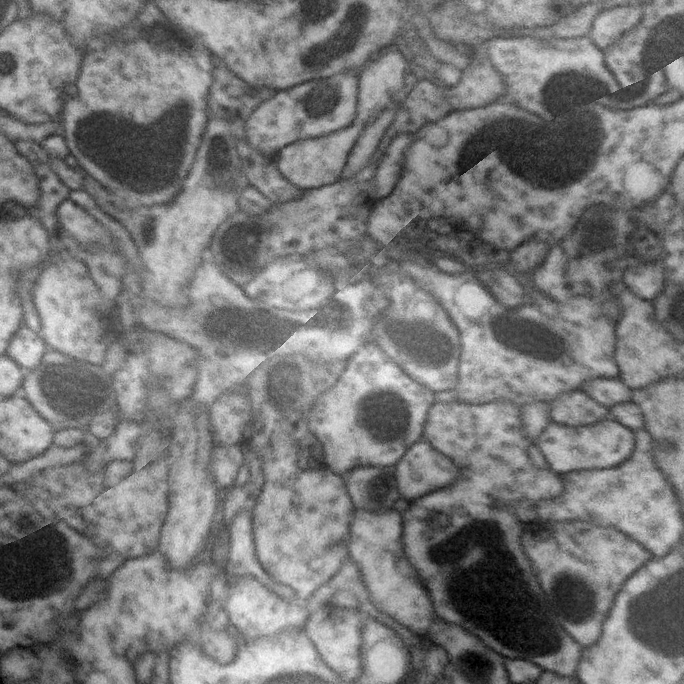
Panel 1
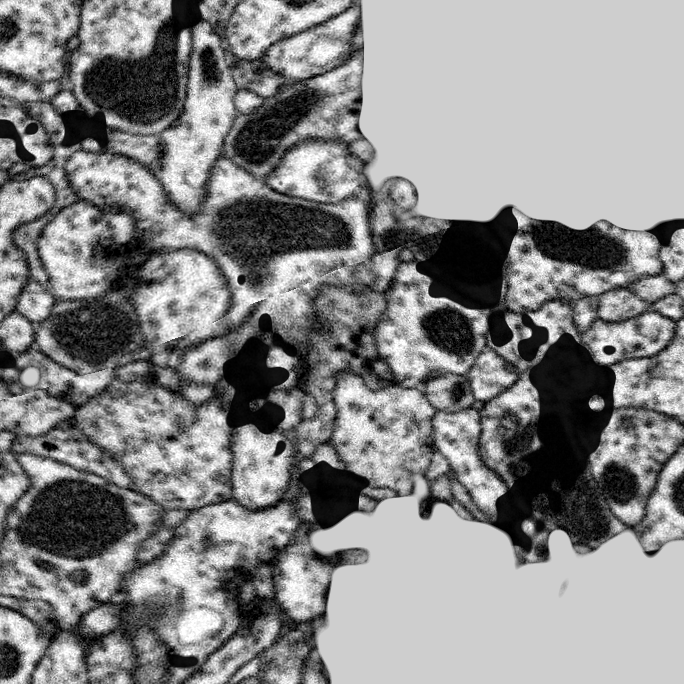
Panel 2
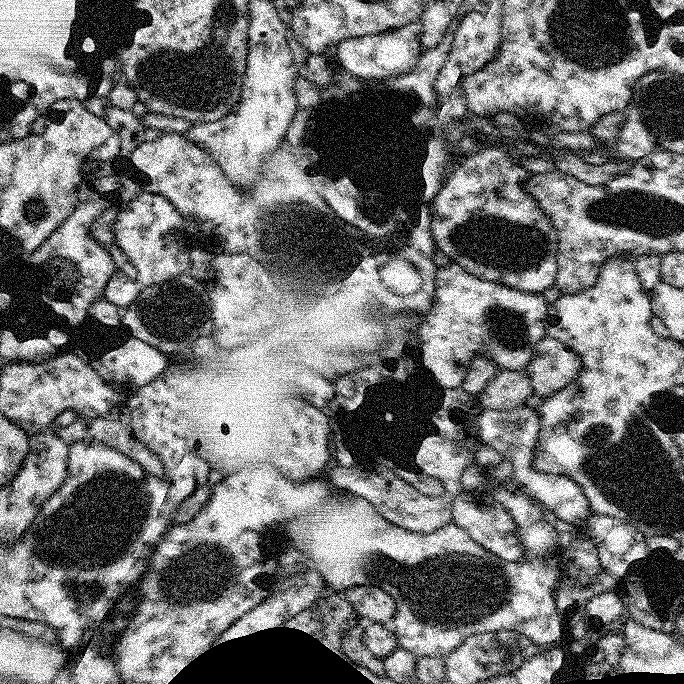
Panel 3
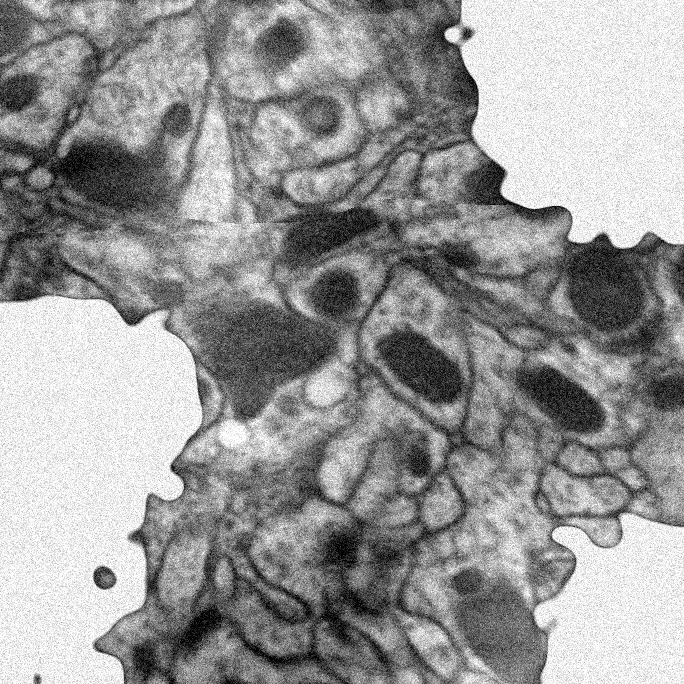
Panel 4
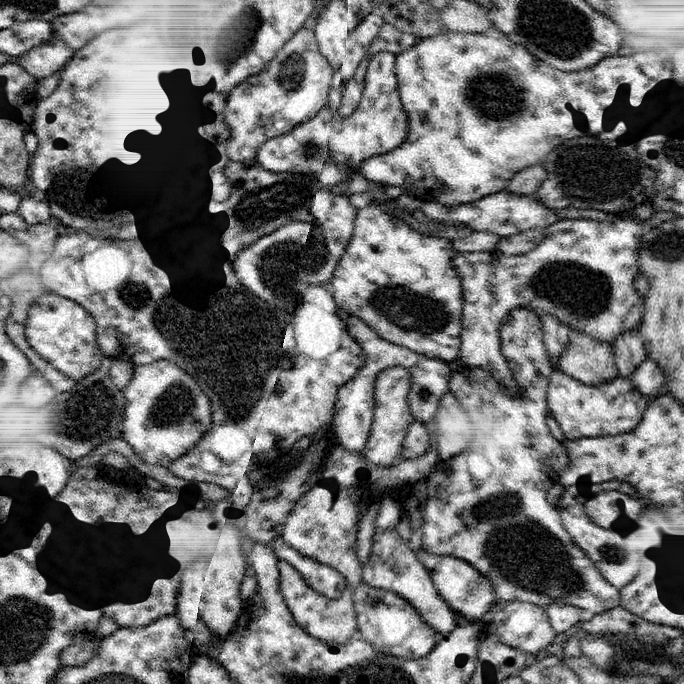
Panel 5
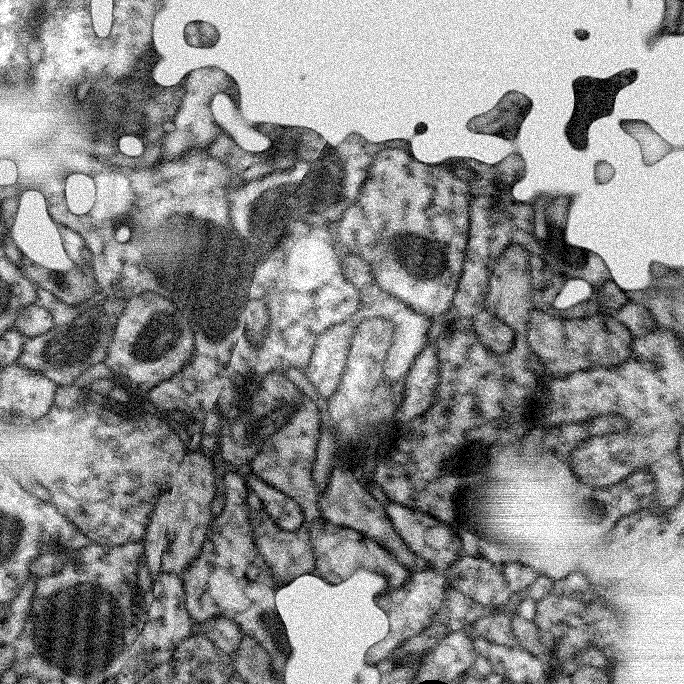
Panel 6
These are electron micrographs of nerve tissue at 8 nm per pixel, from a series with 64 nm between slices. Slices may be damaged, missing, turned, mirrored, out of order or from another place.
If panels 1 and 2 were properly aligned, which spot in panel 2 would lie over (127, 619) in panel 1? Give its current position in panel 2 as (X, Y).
(216, 555)

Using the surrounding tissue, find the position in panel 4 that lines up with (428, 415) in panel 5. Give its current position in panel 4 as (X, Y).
(421, 487)

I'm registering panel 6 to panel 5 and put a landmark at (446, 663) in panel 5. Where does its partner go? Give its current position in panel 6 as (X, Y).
(408, 603)

